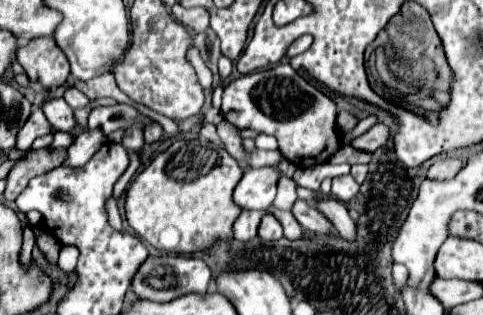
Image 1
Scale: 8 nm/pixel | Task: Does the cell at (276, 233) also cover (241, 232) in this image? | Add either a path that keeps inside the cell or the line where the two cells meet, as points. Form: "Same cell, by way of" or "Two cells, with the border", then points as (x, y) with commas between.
Two cells, with the border (257, 237), (258, 228), (260, 222), (262, 221), (262, 218), (266, 214), (270, 213)

